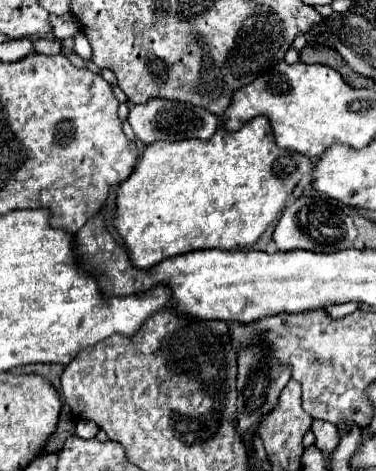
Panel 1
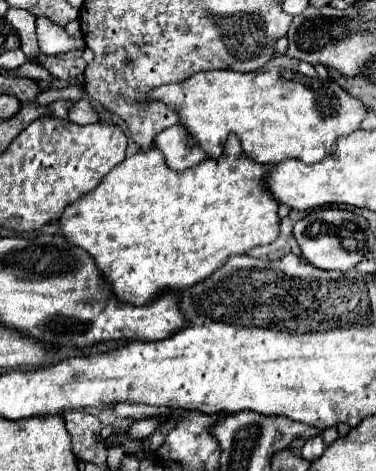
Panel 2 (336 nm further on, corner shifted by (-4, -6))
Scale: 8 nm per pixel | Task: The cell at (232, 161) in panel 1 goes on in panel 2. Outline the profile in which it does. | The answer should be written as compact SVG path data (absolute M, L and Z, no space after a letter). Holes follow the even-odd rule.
M229 135L221 157L205 159L185 171L169 169L157 149L139 151L109 171L95 191L67 207L59 225L67 241L85 249L99 263L97 267L113 285L113 293L119 301L143 305L165 289L193 287L221 269L229 257L245 255L249 249L277 239L279 203L267 189L269 171L269 165L245 155L237 135Z

